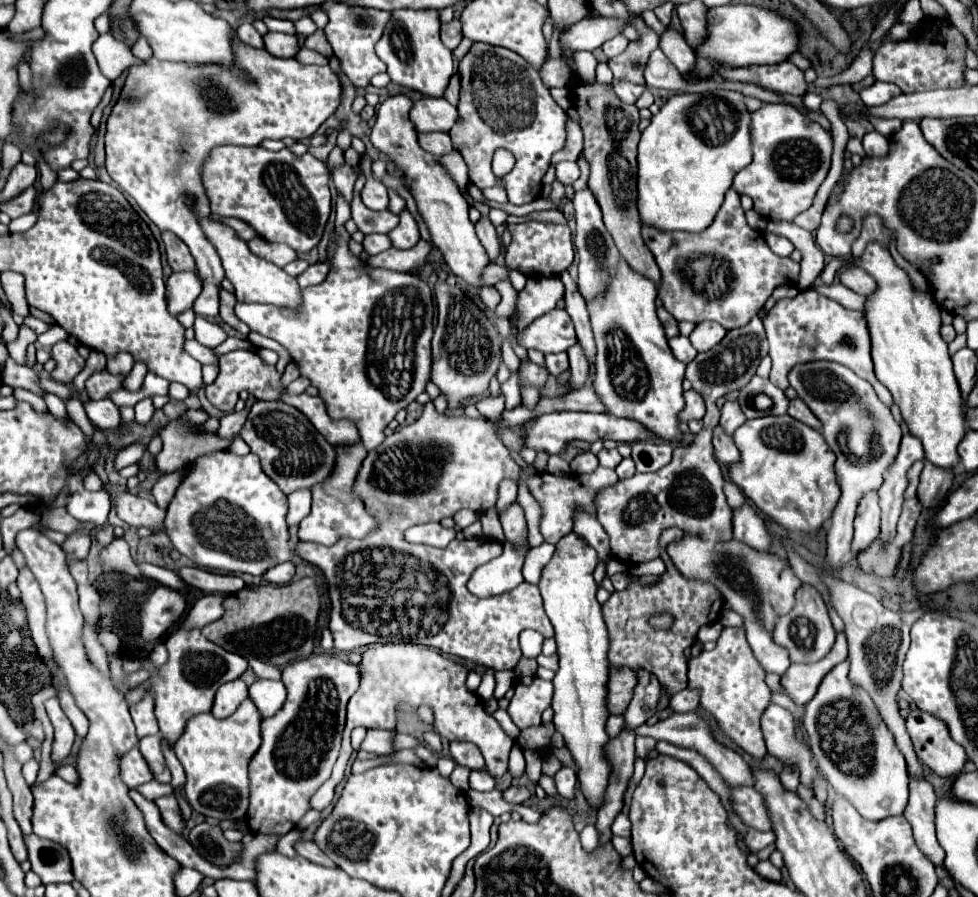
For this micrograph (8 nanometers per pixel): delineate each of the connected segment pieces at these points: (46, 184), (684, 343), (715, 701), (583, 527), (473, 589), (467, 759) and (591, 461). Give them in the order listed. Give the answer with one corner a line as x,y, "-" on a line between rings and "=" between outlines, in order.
40,157
38,167
40,167
40,183
42,183
42,189
50,189
50,185
56,183
56,177
58,177
58,175
52,173
52,169
50,169
50,165
44,161
44,157
=
678,335
678,337
672,337
672,339
668,339
668,345
670,345
670,349
672,349
672,353
674,353
674,357
676,359
694,359
696,357
696,349
692,347
692,343
690,343
690,339
688,337
684,337
684,335
=
724,627
714,651
702,651
698,657
688,661
688,689
700,691
700,707
714,715
726,737
730,737
740,749
760,761
766,757
760,717
770,705
772,695
764,683
764,675
766,671
746,641
744,627
=
574,511
574,517
576,519
574,519
572,531
576,535
580,535
584,541
588,541
588,545
598,551
598,557
602,561
608,561
610,559
610,553
608,553
608,535
602,531
598,521
590,513
586,513
586,511
=
506,541
504,553
498,559
492,559
490,563
478,567
472,573
468,581
470,593
474,593
476,597
496,597
518,587
524,581
522,577
524,557
526,557
524,553
520,553
=
452,741
450,755
458,765
466,765
470,769
484,769
484,757
482,757
480,749
476,749
472,743
=
578,453
572,463
570,463
570,469
574,475
584,475
584,473
594,473
598,467
598,457
594,453

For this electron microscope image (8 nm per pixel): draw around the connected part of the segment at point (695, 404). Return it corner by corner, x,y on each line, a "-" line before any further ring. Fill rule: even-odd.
686,391
686,407
684,413
680,413
680,419
684,423
692,421
692,419
702,419
706,415
706,407
704,407
704,399
700,393
696,391

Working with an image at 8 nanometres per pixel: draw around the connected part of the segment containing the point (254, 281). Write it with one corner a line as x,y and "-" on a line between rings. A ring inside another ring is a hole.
206,217
204,221
200,221
206,237
212,241
212,245
216,245
216,251
222,259
222,267
226,271
226,277
232,281
234,285
234,295
238,301
242,303
268,303
280,309
290,309
296,311
302,305
302,295
300,295
300,287
296,283
294,277
290,277
288,273
284,273
284,269
276,267
274,263
260,259
258,255
254,255
246,241
240,241
232,229
228,229
222,223
210,221
210,217

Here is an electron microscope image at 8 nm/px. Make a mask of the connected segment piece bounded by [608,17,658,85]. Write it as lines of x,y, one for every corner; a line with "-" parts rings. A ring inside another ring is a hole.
638,17
634,19
632,23
642,39
638,43
630,43
626,53
620,55
620,57
614,57
608,61
612,73
616,79
628,79
632,83
644,83
644,67
646,67
646,61
650,57
650,53
658,47
658,39
656,39
656,33
648,33
648,29
644,29
644,21

